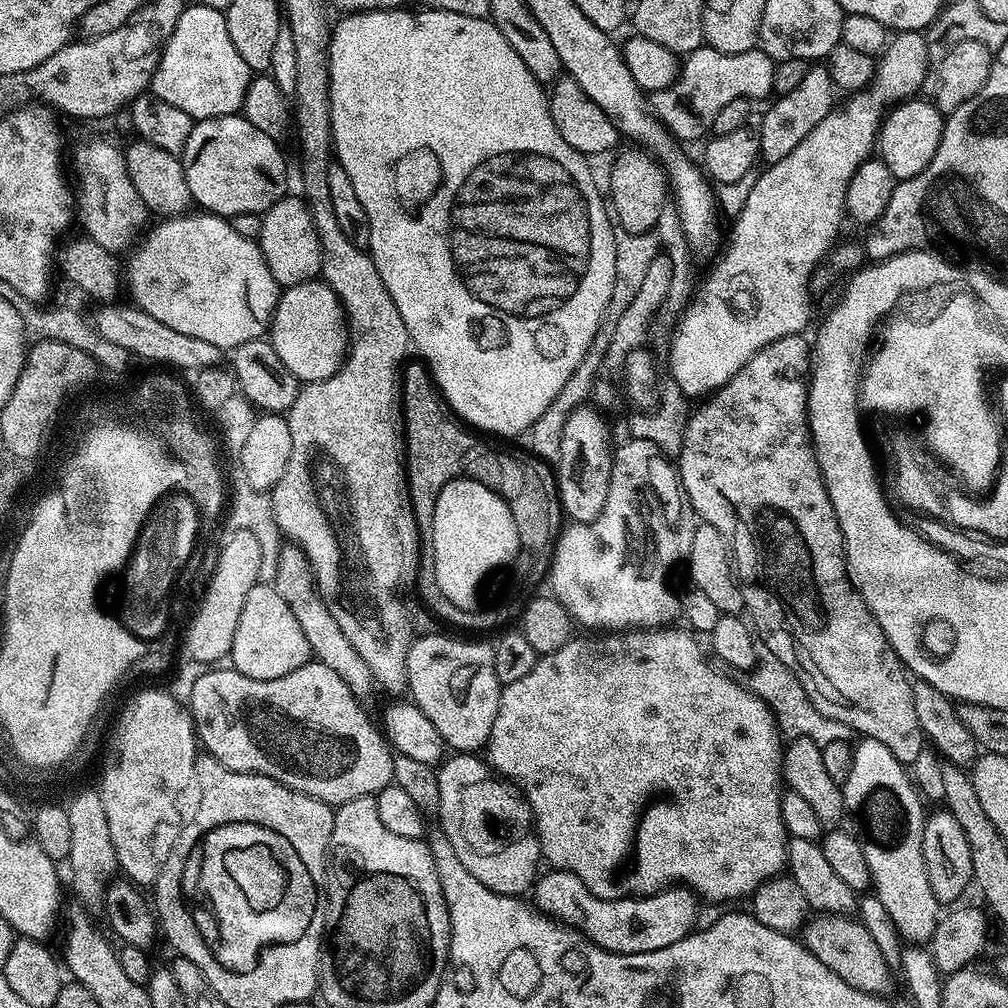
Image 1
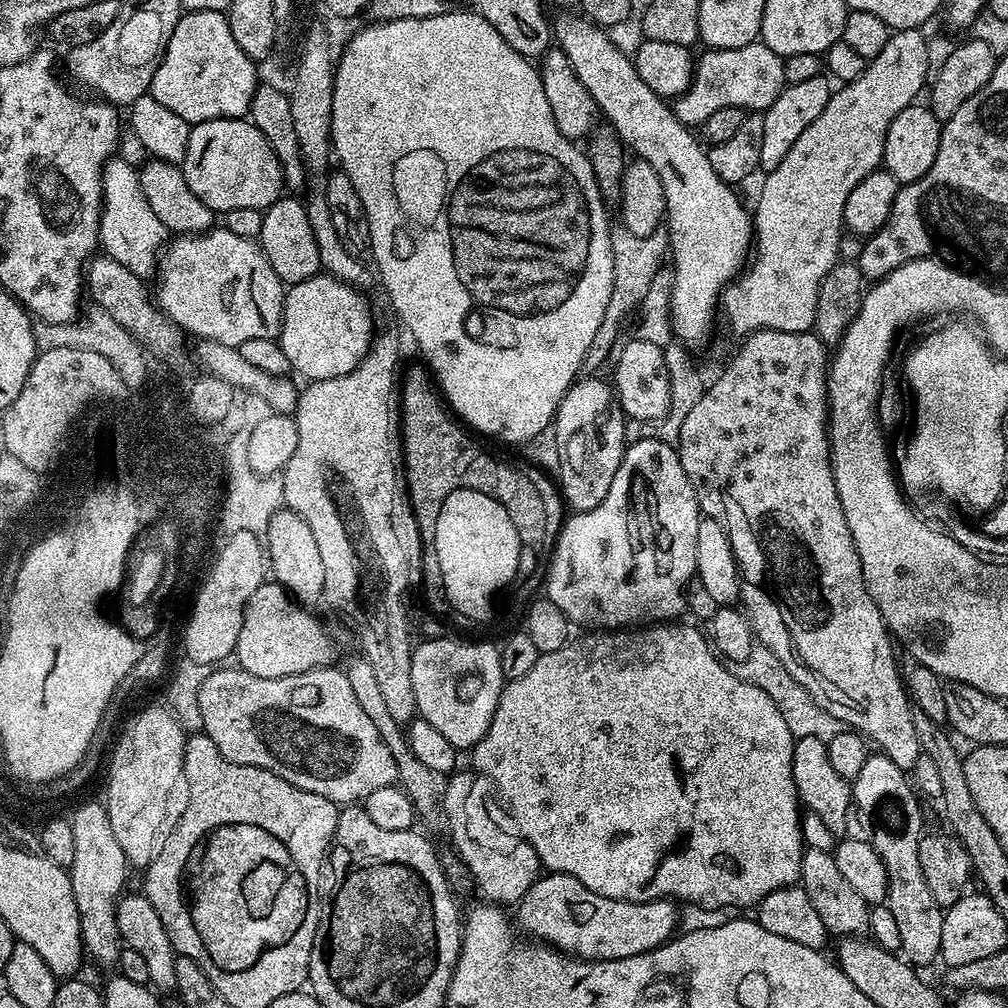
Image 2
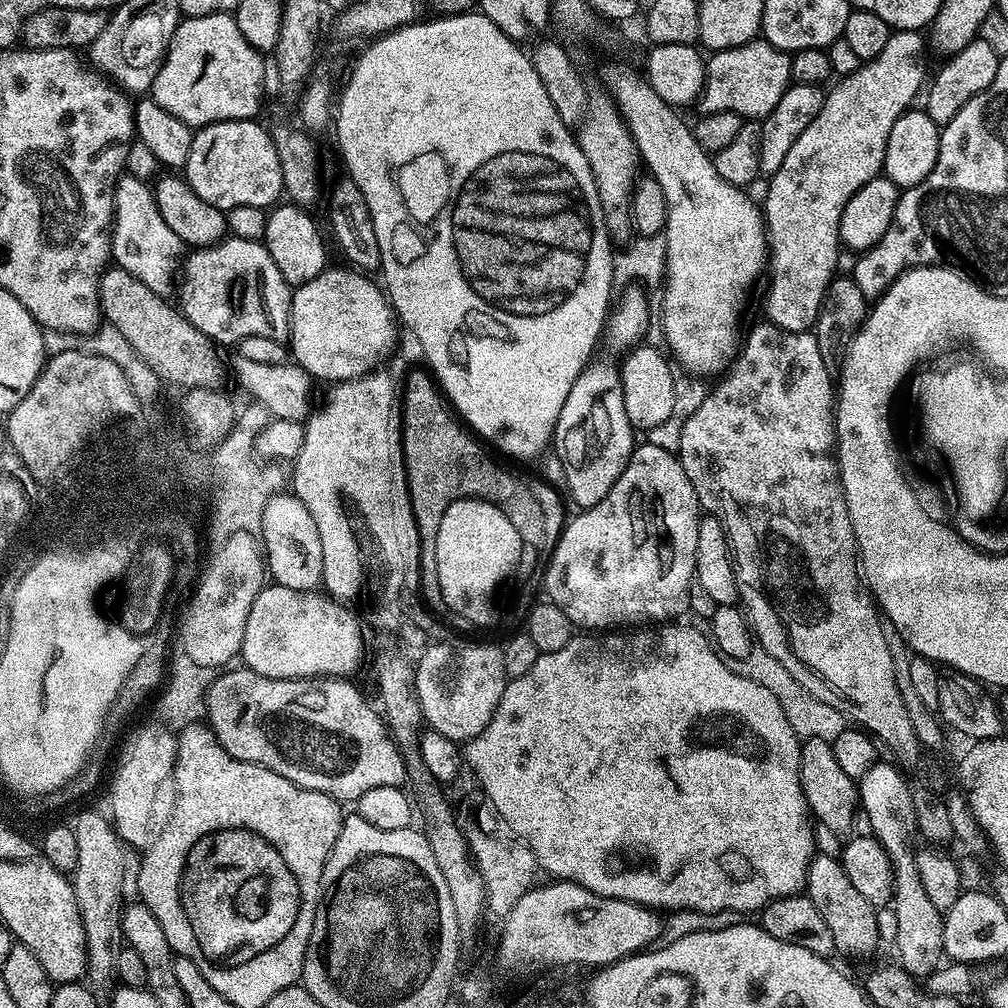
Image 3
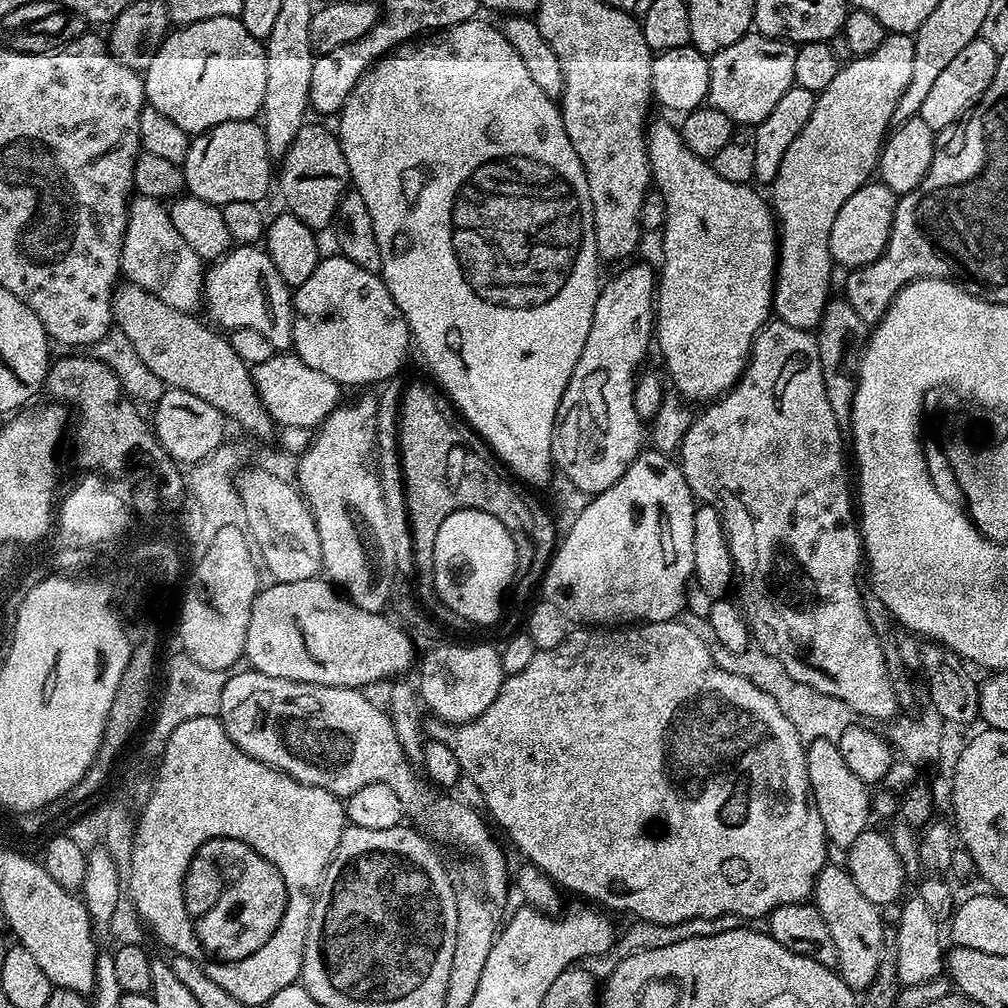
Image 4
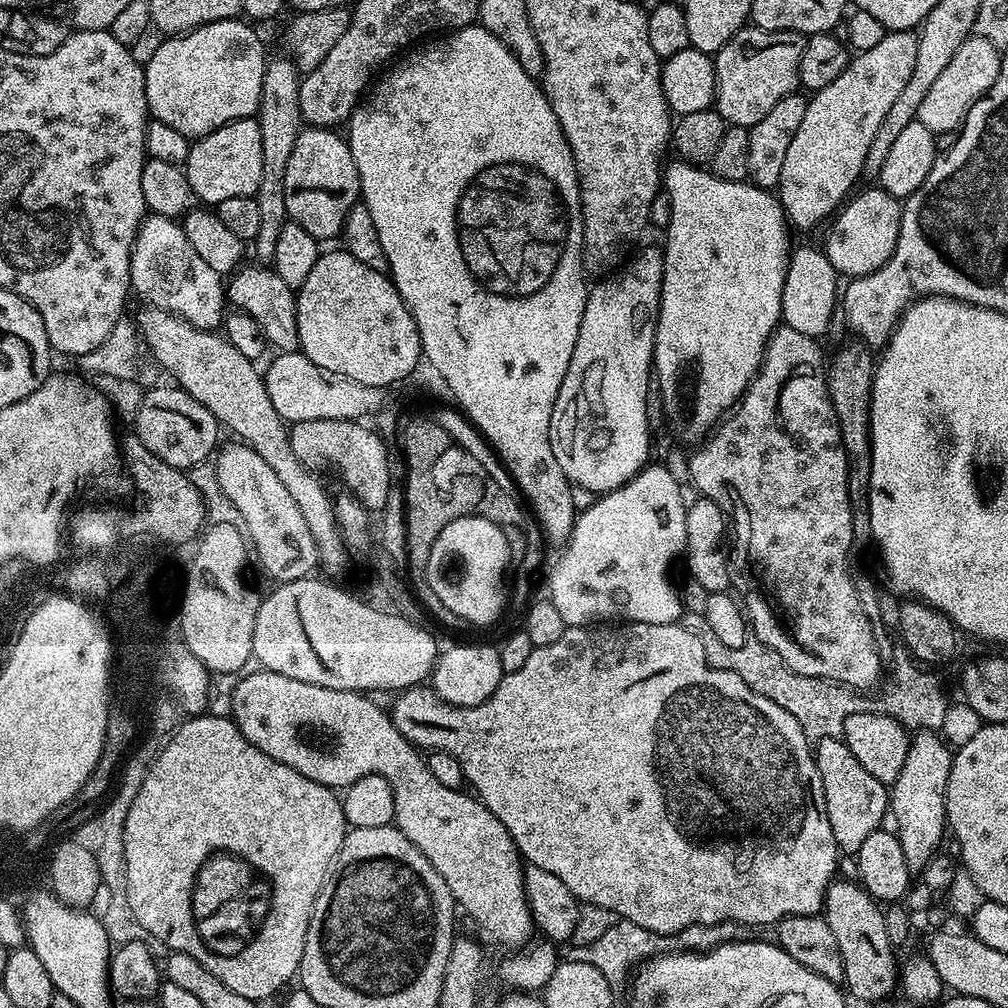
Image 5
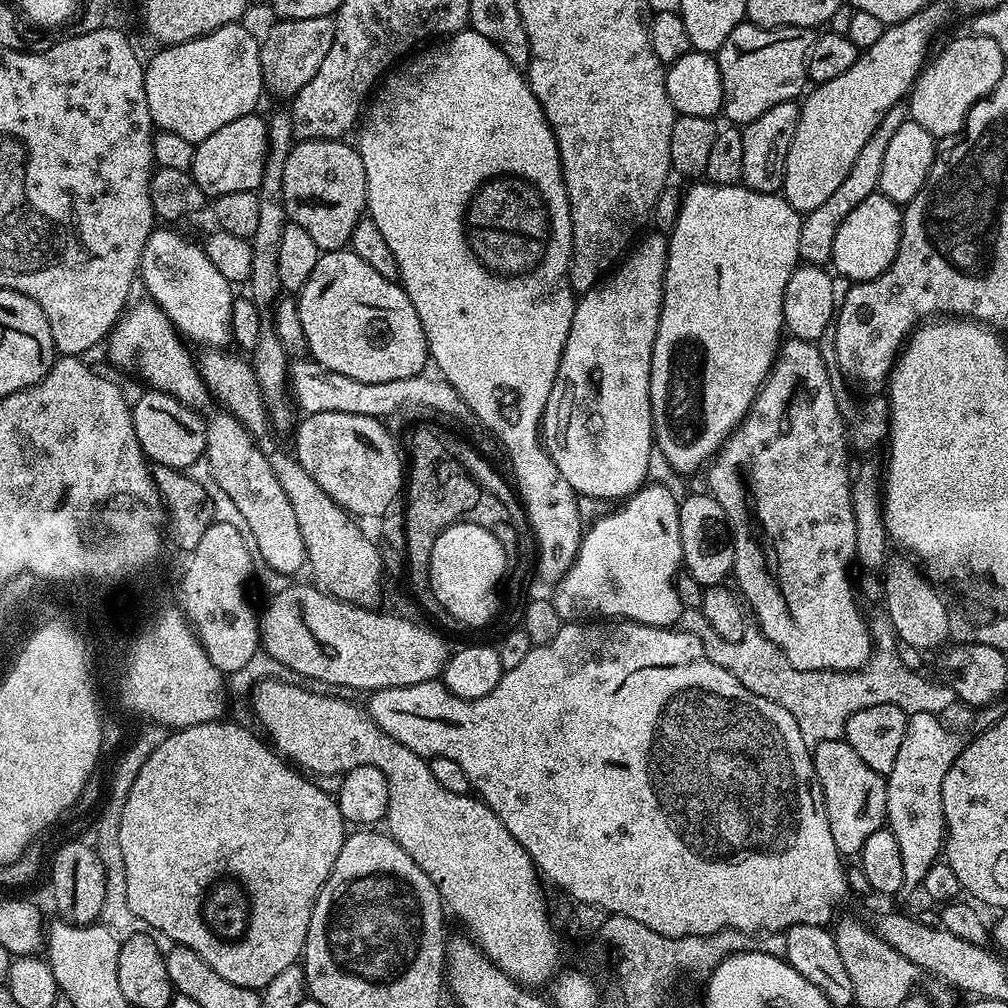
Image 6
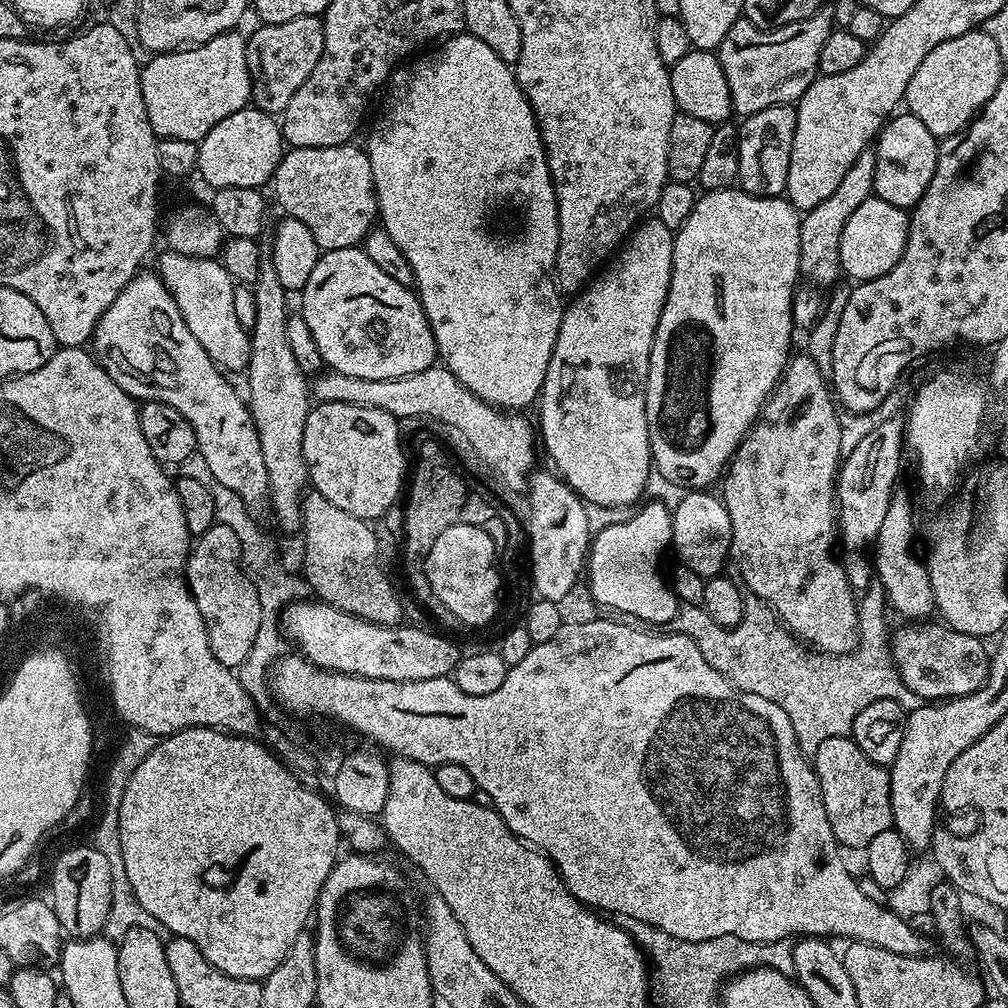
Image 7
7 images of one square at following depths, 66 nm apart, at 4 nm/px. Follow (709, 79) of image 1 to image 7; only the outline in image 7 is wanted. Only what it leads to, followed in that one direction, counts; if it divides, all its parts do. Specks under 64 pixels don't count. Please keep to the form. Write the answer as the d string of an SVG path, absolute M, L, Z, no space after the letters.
M821 10L813 16L802 18L798 22L781 24L778 28L761 30L743 18L736 20L734 26L722 38L718 55L720 65L726 74L726 82L730 86L730 98L737 117L752 116L758 110L766 110L775 104L792 104L799 101L807 88L816 81L818 75L818 54L822 54L822 46L826 38L834 30L831 11Z

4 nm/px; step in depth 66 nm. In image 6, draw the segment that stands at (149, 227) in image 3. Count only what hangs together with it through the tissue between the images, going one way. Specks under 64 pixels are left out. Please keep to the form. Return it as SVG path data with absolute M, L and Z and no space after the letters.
M157 227L151 234L144 247L144 253L140 259L139 279L144 280L144 288L153 303L163 309L181 337L187 338L193 345L204 344L205 349L227 349L233 343L232 327L230 326L230 310L234 299L233 285L218 272L213 262L204 252L199 243L191 244L184 236L171 232L171 227Z

